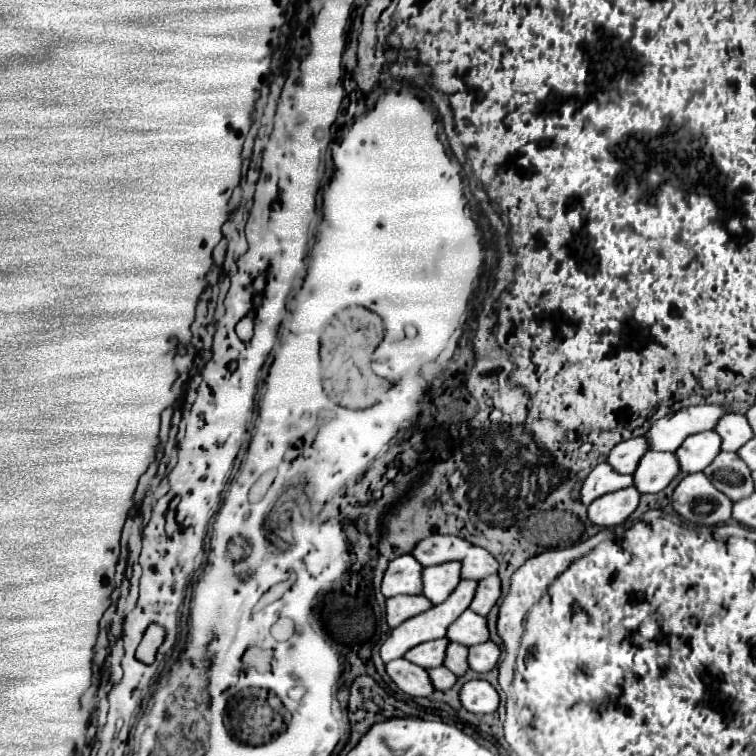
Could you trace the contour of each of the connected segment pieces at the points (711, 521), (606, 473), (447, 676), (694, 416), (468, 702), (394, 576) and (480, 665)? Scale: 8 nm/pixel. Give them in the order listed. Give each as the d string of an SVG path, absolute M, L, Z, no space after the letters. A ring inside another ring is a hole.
M689 473L673 491L673 509L693 525L719 525L731 519L731 501L703 473Z
M597 463L583 481L581 503L589 505L593 499L601 497L601 493L611 493L613 489L625 489L625 485L633 485L631 475L613 473L613 469L609 469L609 465Z
M443 665L441 667L431 667L431 669L427 669L427 673L429 673L429 679L431 679L433 687L439 689L439 691L449 689L457 681L457 677L453 673L449 673L449 669L445 669Z
M695 405L685 407L673 415L665 415L651 425L651 429L643 435L651 451L677 451L681 441L689 433L701 433L713 429L717 417L727 409L719 405Z
M481 679L467 681L461 687L459 697L461 697L461 705L467 711L477 713L477 715L493 713L499 707L499 693L491 687L491 683L481 681Z
M401 555L389 561L383 575L381 593L385 597L393 595L419 595L421 593L421 565L413 561L413 555Z
M485 641L485 643L469 647L467 663L473 671L485 673L485 671L491 671L495 667L495 663L499 661L499 655L501 655L499 647L493 641Z

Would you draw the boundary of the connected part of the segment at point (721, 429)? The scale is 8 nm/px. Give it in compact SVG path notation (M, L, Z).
M725 413L717 421L713 431L721 435L723 451L737 451L753 437L753 431L749 429L749 421L745 421L745 415L739 415L739 413Z

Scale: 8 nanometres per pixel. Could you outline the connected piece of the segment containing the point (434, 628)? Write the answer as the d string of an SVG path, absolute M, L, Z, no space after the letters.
M459 581L459 585L455 587L455 591L439 605L433 605L433 609L427 609L425 613L419 613L417 617L411 617L407 621L403 621L401 625L397 625L395 629L391 629L387 641L381 645L381 659L383 663L389 663L393 659L399 659L405 655L407 649L411 649L413 645L431 641L431 639L441 639L445 637L445 629L469 607L469 601L473 599L473 589L475 589L477 581Z

